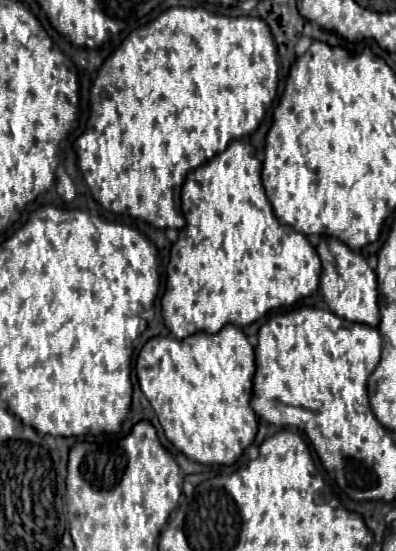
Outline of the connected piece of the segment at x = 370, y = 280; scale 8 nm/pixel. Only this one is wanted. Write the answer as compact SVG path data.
M322 237L316 251L322 259L322 269L324 269L320 277L320 289L330 311L350 323L364 323L370 327L378 327L380 325L378 281L376 281L376 273L370 269L366 259L360 253L348 249L342 241L334 237Z

